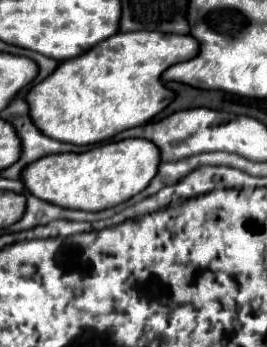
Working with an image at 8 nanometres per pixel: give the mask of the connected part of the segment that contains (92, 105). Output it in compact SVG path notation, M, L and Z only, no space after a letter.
M150 30L116 32L114 36L102 40L102 44L96 44L94 48L90 48L90 52L84 52L82 56L76 56L70 60L62 60L46 80L38 82L26 94L30 118L34 120L34 124L38 124L40 132L46 132L50 138L72 142L72 144L94 144L126 128L146 124L146 120L152 120L174 100L174 92L170 92L160 82L162 72L172 64L194 58L196 52L198 52L198 42L192 36L162 34L162 32L150 32Z

